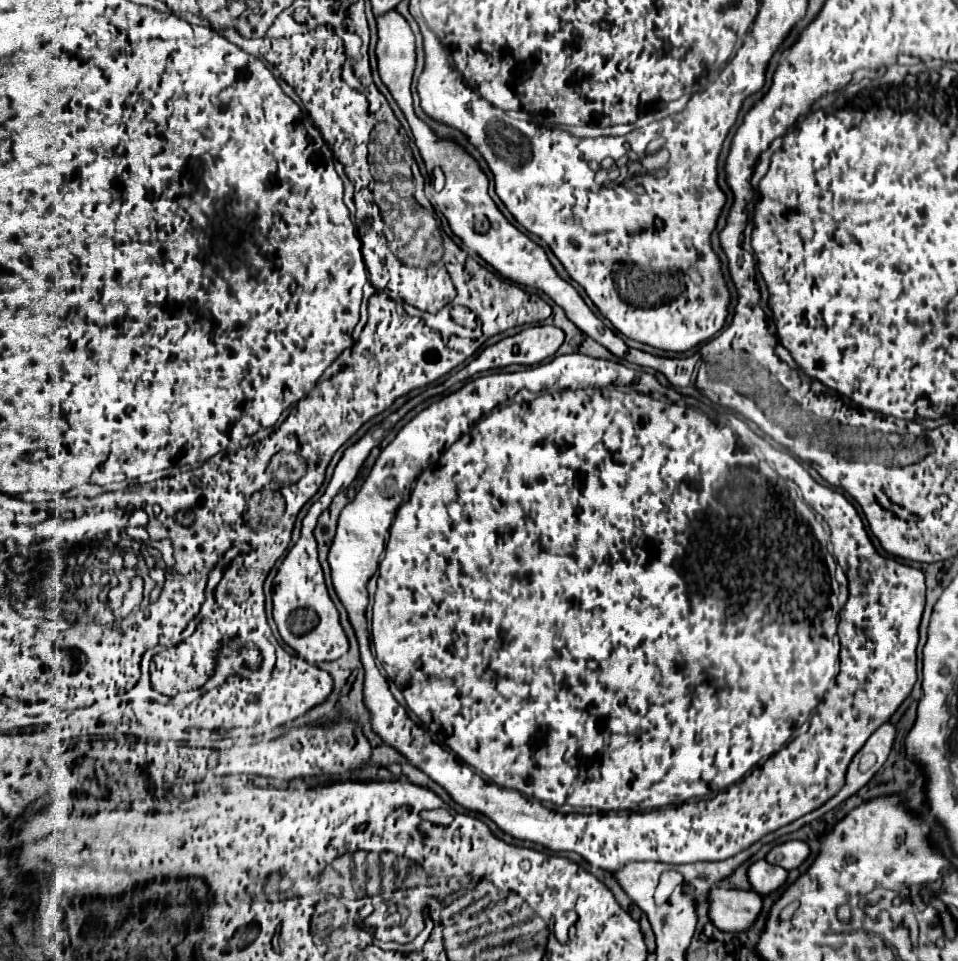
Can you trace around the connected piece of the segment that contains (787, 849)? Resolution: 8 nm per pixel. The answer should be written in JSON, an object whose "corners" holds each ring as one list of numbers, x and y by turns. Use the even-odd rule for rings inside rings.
{"corners":[[790,840,790,842,774,846,766,854,764,860,770,862,770,864,778,864,784,870,792,870,792,868,798,868,808,858,808,854,810,854,808,844,804,844,800,840]]}

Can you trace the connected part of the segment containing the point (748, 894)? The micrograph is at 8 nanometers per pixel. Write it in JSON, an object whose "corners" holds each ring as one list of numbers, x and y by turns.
{"corners":[[712,888,708,892,708,918,722,932,744,932,760,908,762,898,754,890]]}

